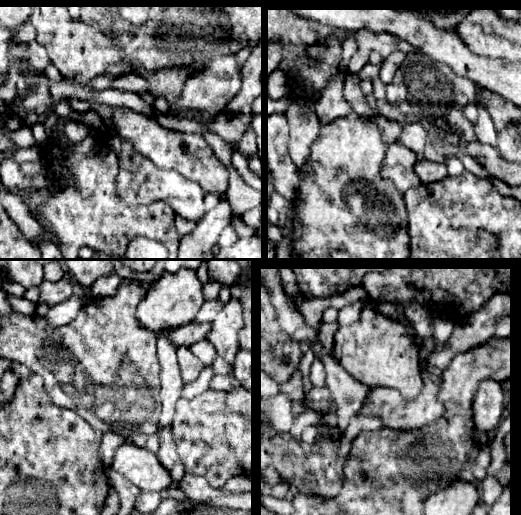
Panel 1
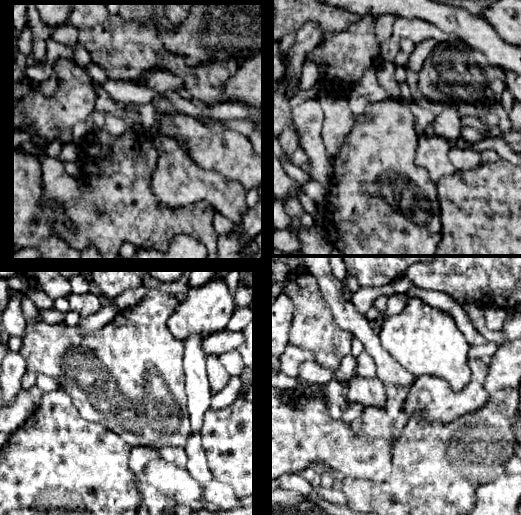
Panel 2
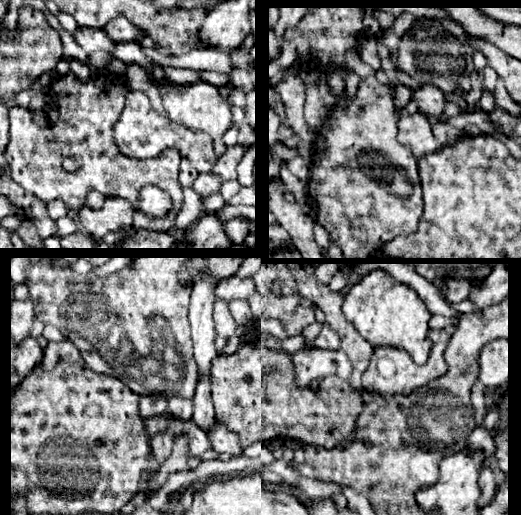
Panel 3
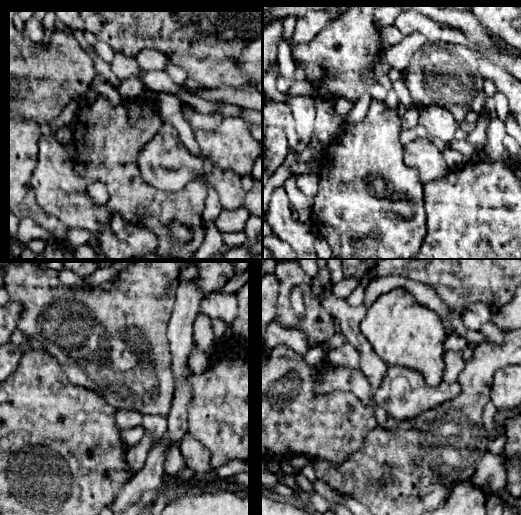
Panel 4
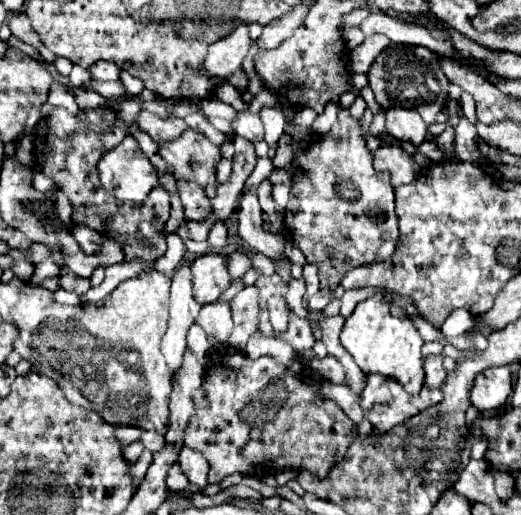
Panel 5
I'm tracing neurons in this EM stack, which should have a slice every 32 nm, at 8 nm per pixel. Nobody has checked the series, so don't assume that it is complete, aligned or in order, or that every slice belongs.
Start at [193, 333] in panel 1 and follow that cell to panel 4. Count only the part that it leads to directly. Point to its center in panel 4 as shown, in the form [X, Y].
[221, 306]

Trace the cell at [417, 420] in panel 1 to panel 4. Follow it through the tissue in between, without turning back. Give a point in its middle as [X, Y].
[415, 397]

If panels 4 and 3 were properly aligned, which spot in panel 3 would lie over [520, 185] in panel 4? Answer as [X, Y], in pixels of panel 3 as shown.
[513, 157]

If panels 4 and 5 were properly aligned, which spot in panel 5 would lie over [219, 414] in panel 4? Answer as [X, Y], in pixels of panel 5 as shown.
[217, 428]

